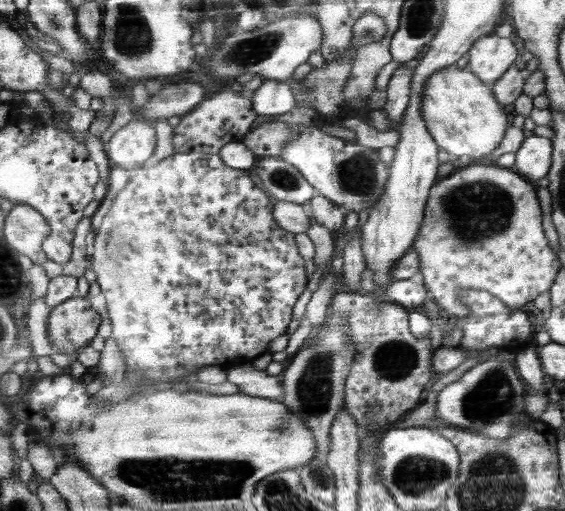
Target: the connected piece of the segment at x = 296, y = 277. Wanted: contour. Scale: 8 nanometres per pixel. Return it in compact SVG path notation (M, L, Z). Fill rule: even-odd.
M191 151L177 153L162 159L157 165L136 166L133 178L113 200L111 208L103 217L95 234L94 266L92 267L106 299L109 319L113 326L113 339L124 355L127 372L141 373L145 383L173 383L185 379L189 373L197 373L207 365L245 365L268 348L269 342L283 335L291 323L291 311L297 297L305 291L307 273L303 267L303 256L297 245L297 235L287 231L274 219L271 199L253 185L246 169L231 169L223 163L219 154Z

